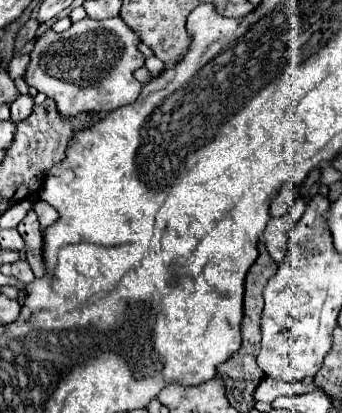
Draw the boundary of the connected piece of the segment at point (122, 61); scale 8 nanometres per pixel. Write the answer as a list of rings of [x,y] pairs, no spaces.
[[[84,17],[62,33],[48,29],[44,35],[36,37],[24,81],[54,99],[64,121],[74,119],[80,113],[104,115],[112,109],[134,103],[142,89],[142,83],[132,75],[134,69],[144,65],[144,55],[136,49],[136,43],[136,33],[122,21],[122,17],[102,21]]]

